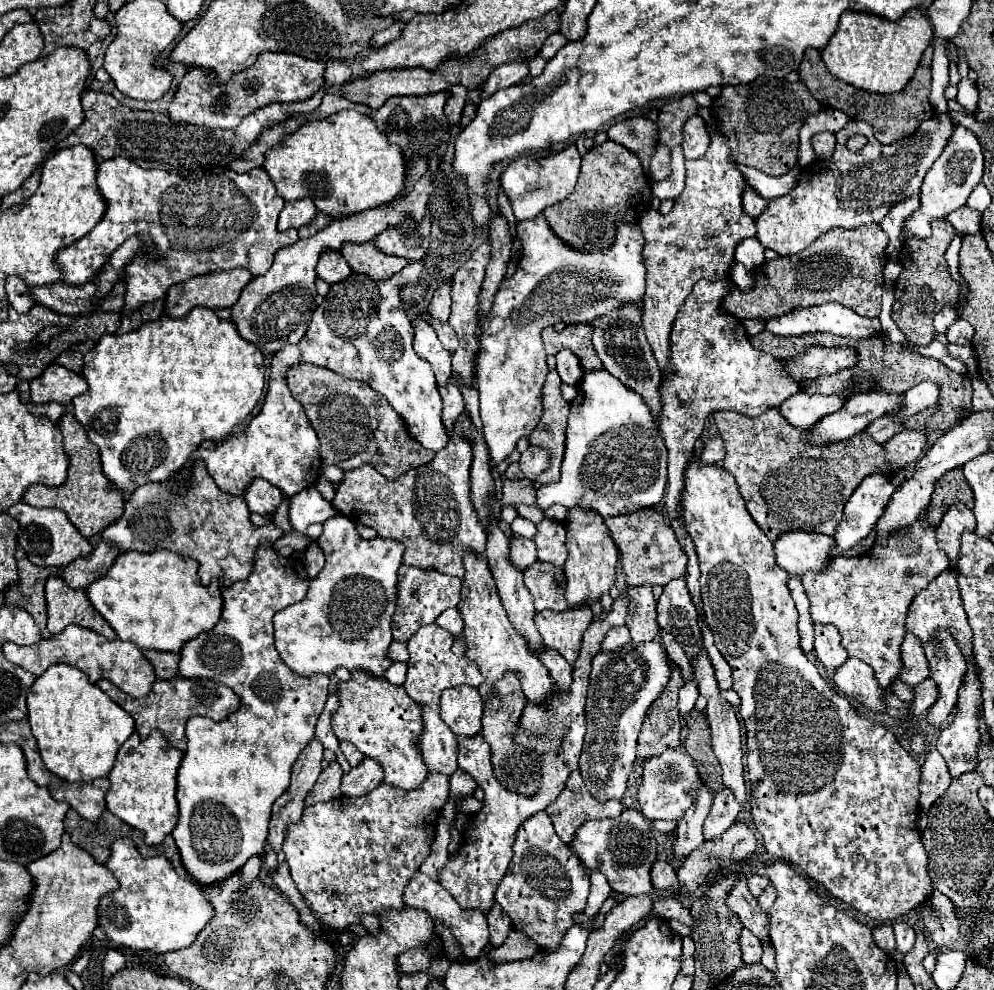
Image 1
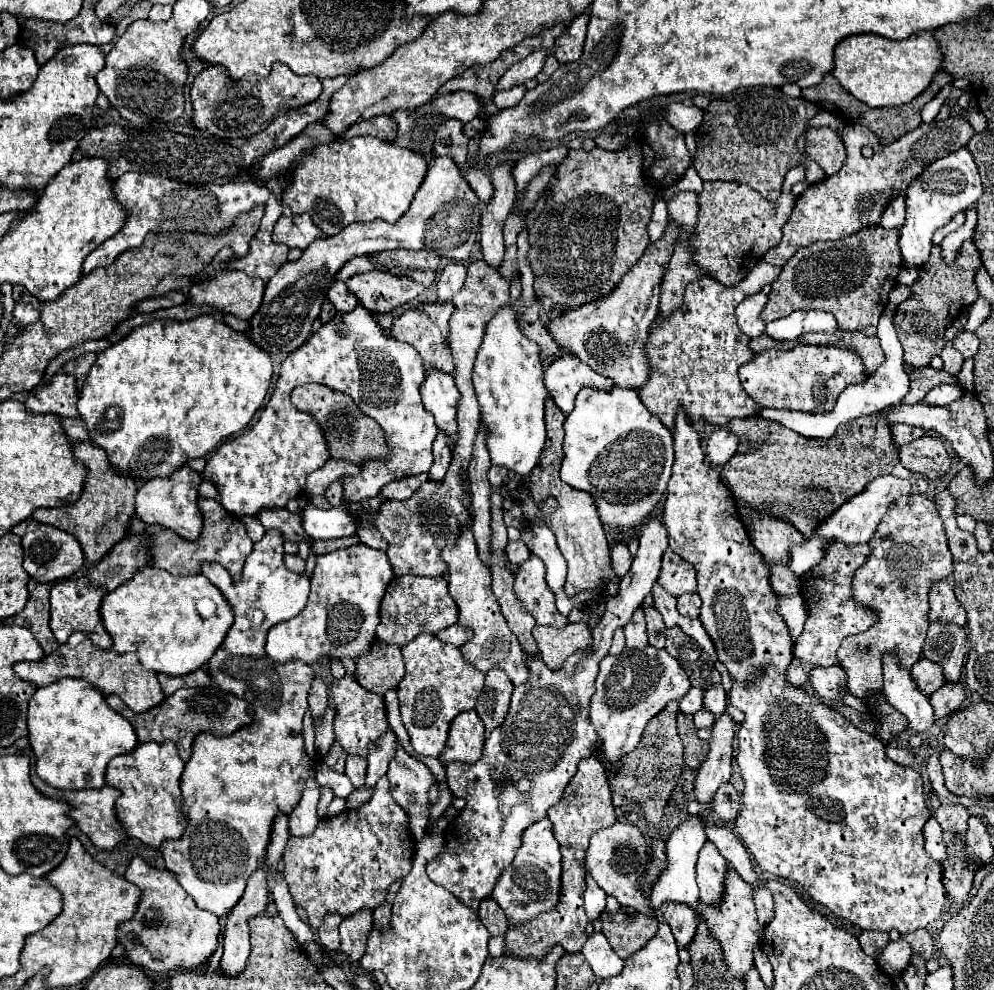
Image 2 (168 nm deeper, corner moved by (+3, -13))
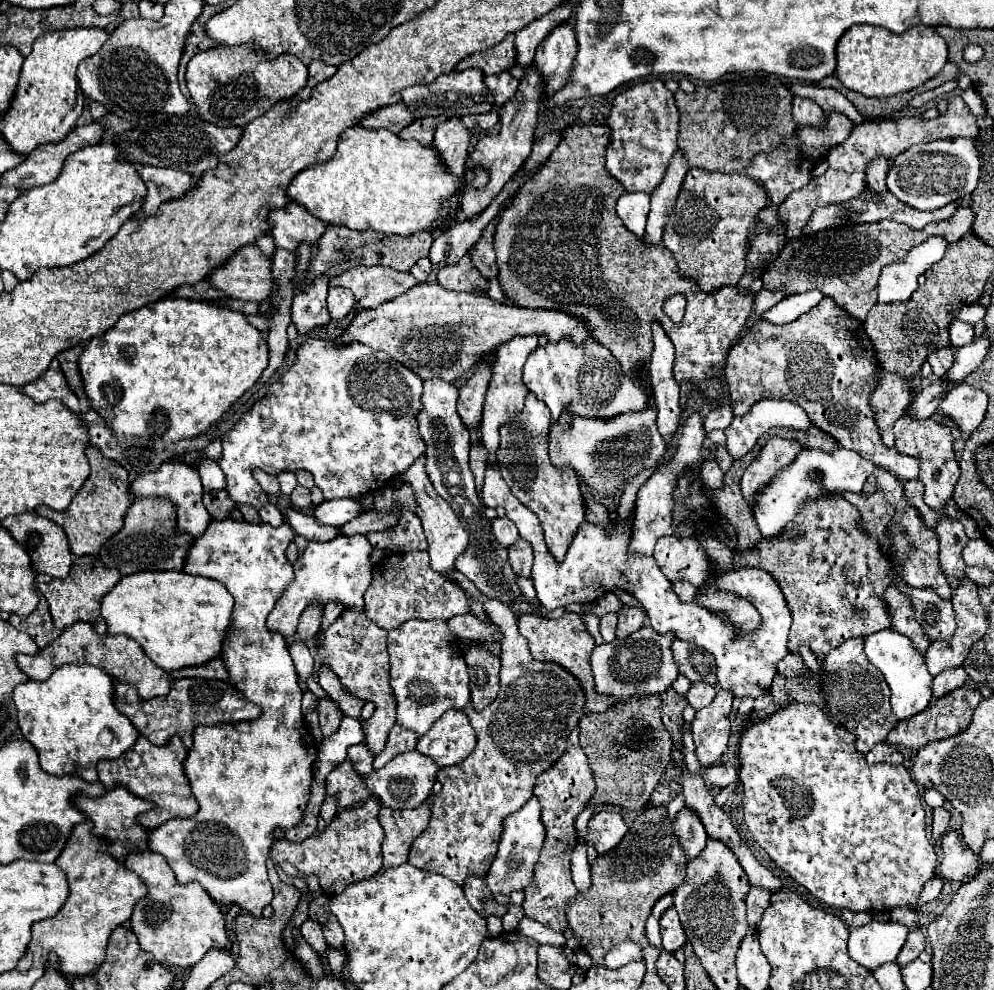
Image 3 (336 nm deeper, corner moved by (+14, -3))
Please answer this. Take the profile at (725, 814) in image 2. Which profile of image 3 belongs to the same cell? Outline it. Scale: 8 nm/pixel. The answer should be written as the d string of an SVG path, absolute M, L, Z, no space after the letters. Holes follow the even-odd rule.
M714 763L712 767L708 767L706 769L706 779L710 781L710 783L714 783L716 787L728 787L730 783L734 783L736 781L736 771L734 771L734 767L732 765L728 765L728 763Z

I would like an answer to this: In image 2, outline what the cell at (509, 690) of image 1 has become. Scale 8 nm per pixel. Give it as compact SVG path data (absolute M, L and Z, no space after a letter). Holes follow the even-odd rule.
M491 669L485 673L485 687L477 699L475 711L485 723L487 737L499 725L499 721L505 719L507 709L509 709L511 691L513 691L513 683L509 681L507 673L499 669Z

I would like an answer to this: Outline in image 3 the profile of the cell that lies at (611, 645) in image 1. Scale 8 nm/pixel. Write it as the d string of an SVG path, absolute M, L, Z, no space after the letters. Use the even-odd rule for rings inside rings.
M608 613L600 619L600 633L604 641L612 641L616 637L614 631L616 631L616 613Z

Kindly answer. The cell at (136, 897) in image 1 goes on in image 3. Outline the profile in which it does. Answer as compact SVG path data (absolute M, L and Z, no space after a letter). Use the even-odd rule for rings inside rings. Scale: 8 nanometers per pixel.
M152 851L130 853L124 861L124 867L134 871L148 887L148 893L134 905L130 925L140 941L140 947L156 961L186 969L196 965L208 949L222 949L224 945L228 945L224 927L226 921L220 913L220 907L208 897L208 893L204 893L198 883L176 883L174 871L162 855Z

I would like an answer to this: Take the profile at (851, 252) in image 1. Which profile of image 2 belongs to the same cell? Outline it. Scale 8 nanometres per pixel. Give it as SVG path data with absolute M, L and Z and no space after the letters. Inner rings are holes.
M869 227L853 233L851 237L839 241L817 241L803 249L799 249L783 267L777 281L773 281L773 291L769 293L769 303L763 309L763 321L781 319L797 309L821 309L835 315L837 325L845 331L861 331L865 335L877 333L877 321L887 305L887 293L897 285L897 275L903 269L901 253L899 253L899 229L883 229Z

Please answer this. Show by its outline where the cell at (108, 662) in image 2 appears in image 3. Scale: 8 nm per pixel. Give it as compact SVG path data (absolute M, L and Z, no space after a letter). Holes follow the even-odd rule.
M78 621L78 623L70 625L68 629L64 629L64 633L58 639L54 639L50 645L40 649L36 655L18 653L16 663L30 679L36 679L36 681L46 681L54 673L54 669L58 669L60 665L88 663L88 665L96 665L96 667L104 669L112 679L136 687L136 691L142 699L154 699L154 697L166 695L170 691L168 673L162 671L158 665L154 665L134 639L130 639L126 635L118 635L118 637L98 635L84 621Z

